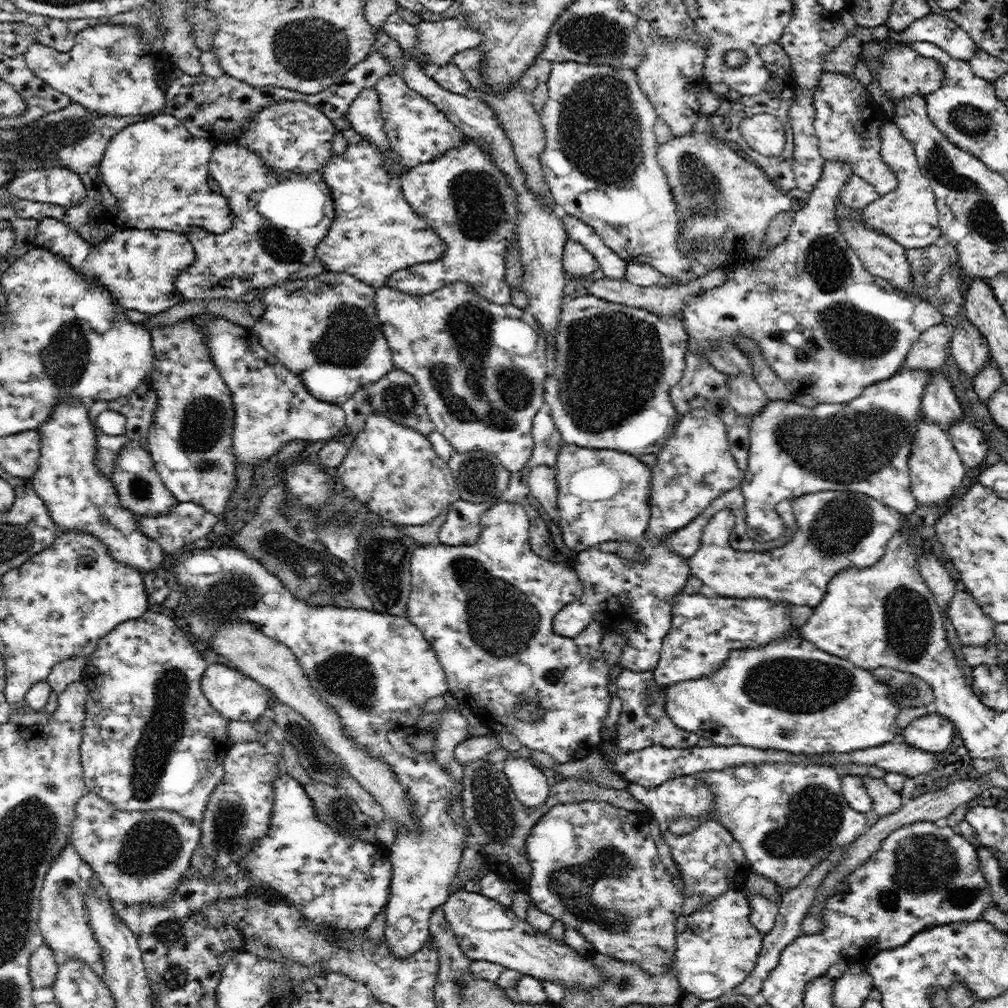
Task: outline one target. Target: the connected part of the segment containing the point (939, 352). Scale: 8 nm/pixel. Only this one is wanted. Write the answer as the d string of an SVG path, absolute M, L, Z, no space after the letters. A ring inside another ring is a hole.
M945 319L943 324L926 330L914 342L902 369L940 371L947 358L946 349L951 348L951 336L955 324Z

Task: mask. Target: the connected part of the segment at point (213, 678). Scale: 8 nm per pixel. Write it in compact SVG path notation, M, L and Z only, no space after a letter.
M214 663L207 665L202 675L201 687L212 706L230 721L256 721L266 712L269 712L273 703L273 697L264 685L245 675L231 664Z

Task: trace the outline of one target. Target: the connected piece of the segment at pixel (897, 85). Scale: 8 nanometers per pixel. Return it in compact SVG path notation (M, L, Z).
M906 43L896 44L892 48L884 48L884 52L880 54L880 62L870 64L867 69L880 83L882 91L893 103L912 95L922 95L925 98L927 94L942 86L942 80L945 77L940 65L935 60L916 54L912 47Z

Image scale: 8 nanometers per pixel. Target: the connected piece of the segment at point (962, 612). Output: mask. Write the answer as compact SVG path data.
M967 589L954 593L945 613L962 645L982 646L994 634L996 622L982 612Z

